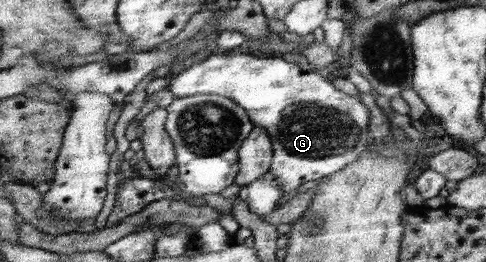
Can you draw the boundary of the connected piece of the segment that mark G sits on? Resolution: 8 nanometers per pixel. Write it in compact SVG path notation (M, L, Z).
M212 50L206 60L173 77L167 89L176 98L206 94L224 96L246 110L254 126L264 127L270 135L273 152L269 171L279 178L279 187L283 194L308 180L318 180L346 169L346 166L352 165L358 159L358 155L364 153L369 144L368 125L371 113L361 100L354 98L352 94L338 91L329 79L319 73L304 72L281 56L258 58L246 50L239 54Z

